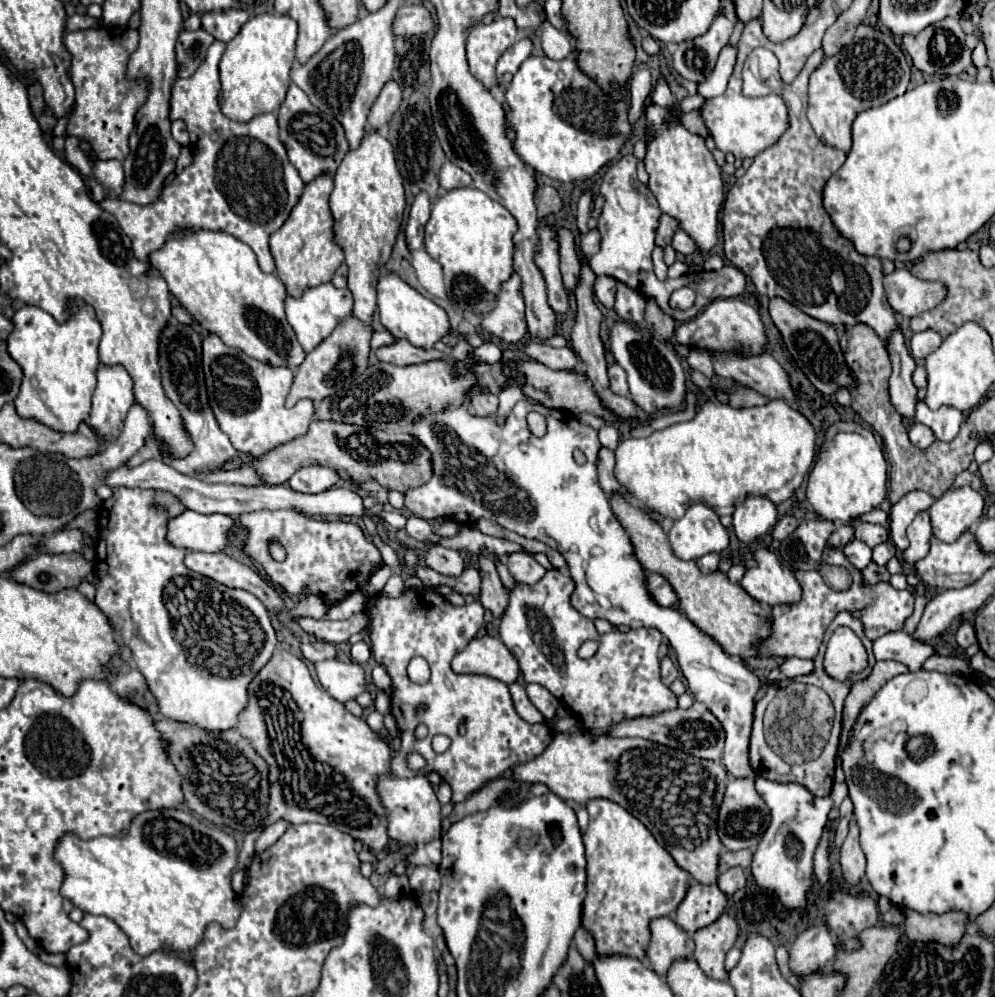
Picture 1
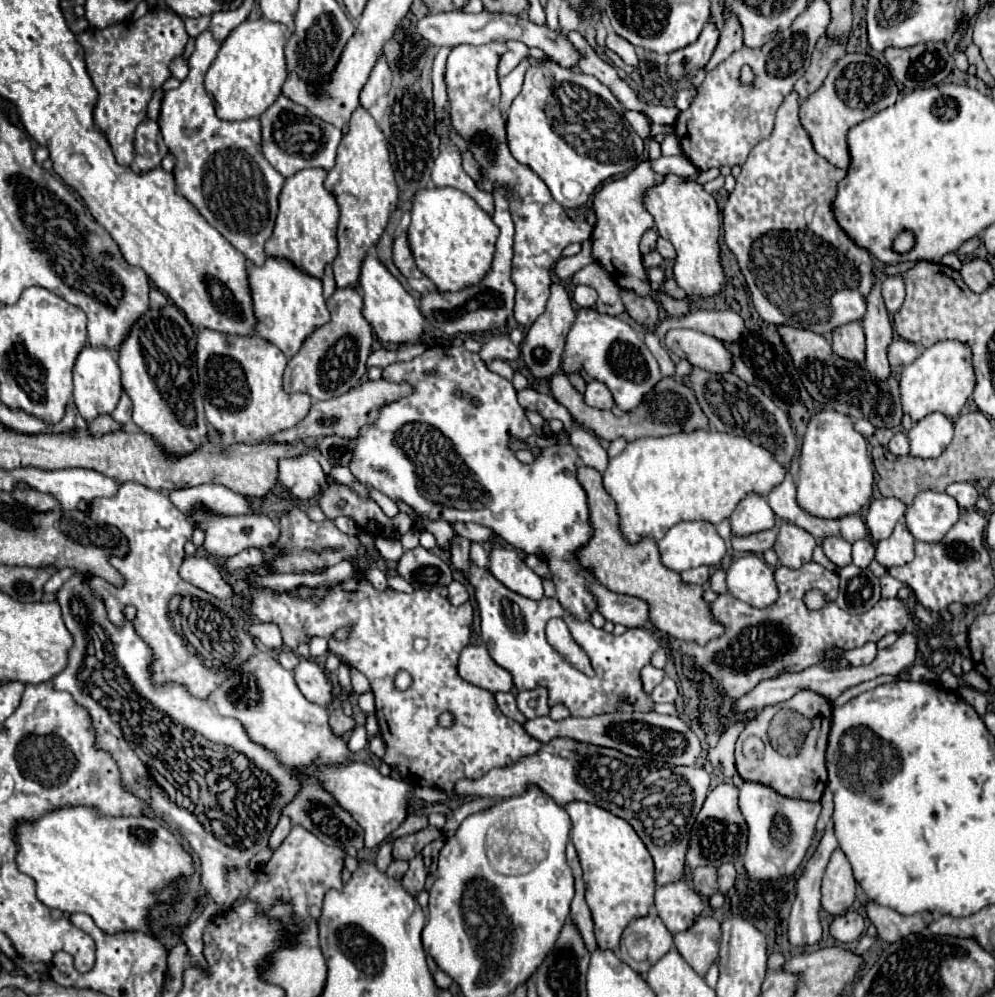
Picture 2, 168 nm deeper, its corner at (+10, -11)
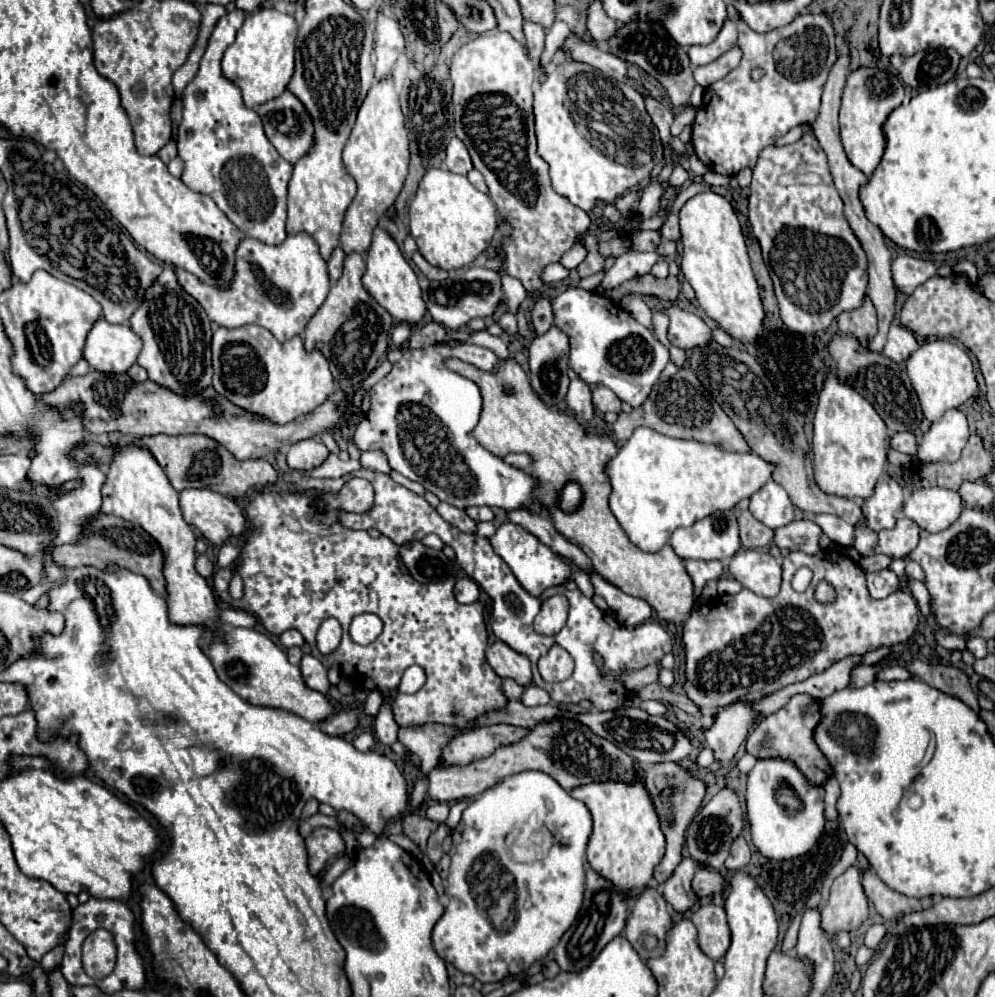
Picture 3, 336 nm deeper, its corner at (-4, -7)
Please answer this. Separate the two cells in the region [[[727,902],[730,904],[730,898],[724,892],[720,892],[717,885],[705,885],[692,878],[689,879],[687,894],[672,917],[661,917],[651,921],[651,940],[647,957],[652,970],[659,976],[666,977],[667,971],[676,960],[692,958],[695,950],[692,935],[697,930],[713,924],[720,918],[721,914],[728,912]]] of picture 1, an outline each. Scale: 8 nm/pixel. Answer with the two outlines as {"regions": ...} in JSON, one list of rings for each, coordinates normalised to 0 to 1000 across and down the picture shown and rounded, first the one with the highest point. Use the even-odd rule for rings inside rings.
{"regions":[[[[692,882],[692,892],[674,922],[692,938],[717,927],[725,917],[732,915],[731,905],[734,901],[724,895],[719,887],[709,888]]],[[[664,920],[654,924],[654,943],[650,953],[655,973],[664,980],[679,963],[695,961],[698,945],[695,938],[687,935],[673,920]]]]}

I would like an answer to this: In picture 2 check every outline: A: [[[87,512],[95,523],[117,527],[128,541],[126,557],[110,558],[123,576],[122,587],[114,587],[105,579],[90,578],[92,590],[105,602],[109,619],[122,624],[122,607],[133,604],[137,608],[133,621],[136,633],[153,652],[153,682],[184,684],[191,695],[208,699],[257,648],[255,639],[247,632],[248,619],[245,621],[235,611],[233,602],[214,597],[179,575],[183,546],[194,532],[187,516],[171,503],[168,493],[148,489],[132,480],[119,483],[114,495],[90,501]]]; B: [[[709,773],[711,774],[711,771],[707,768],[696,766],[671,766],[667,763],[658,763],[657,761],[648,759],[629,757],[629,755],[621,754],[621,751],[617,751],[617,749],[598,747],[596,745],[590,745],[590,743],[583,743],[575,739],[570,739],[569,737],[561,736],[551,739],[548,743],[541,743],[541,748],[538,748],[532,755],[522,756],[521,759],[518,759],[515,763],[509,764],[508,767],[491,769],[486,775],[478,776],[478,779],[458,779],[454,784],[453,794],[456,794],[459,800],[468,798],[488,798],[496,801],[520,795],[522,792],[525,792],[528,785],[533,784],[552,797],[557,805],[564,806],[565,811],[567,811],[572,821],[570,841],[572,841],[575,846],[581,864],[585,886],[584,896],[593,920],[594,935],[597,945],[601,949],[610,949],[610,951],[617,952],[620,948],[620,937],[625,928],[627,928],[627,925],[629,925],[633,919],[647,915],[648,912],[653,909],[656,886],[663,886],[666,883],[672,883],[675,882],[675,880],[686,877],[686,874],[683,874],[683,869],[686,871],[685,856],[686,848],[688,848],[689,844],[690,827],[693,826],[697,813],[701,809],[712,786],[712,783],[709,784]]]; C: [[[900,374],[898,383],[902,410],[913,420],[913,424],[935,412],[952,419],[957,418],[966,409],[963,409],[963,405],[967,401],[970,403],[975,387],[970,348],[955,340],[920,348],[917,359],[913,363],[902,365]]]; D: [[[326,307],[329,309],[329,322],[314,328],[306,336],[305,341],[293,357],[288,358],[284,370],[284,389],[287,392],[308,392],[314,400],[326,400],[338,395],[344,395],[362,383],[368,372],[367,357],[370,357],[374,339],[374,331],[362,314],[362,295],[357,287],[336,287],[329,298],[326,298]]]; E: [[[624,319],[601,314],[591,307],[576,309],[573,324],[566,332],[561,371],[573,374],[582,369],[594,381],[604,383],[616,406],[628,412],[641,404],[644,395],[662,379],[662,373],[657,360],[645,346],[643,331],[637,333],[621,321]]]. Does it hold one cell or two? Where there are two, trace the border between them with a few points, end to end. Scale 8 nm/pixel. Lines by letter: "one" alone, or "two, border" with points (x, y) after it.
A: one
B: two, border (564, 806), (571, 800), (585, 800), (624, 818), (646, 846), (653, 862), (656, 885)
C: one
D: one
E: one

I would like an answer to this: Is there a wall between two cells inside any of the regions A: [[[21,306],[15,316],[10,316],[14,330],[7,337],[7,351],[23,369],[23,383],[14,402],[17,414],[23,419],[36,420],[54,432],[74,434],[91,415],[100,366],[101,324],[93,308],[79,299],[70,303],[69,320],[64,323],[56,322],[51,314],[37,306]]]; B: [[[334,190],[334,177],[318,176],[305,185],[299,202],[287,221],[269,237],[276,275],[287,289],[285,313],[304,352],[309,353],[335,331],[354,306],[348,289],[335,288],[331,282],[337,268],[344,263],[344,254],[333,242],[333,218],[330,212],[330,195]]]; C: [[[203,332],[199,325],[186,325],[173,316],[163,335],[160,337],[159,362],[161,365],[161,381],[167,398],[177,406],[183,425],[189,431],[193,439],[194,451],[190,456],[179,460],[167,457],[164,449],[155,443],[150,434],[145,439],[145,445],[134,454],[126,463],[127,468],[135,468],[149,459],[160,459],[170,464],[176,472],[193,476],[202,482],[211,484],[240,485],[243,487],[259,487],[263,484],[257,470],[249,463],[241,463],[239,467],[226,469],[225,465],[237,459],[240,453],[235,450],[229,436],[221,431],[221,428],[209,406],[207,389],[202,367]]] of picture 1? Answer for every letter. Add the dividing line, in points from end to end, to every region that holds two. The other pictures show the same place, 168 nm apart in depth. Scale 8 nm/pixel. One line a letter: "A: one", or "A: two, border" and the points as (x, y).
A: one
B: two, border (330, 282), (326, 281), (315, 285), (307, 289), (299, 297), (288, 295)
C: one

